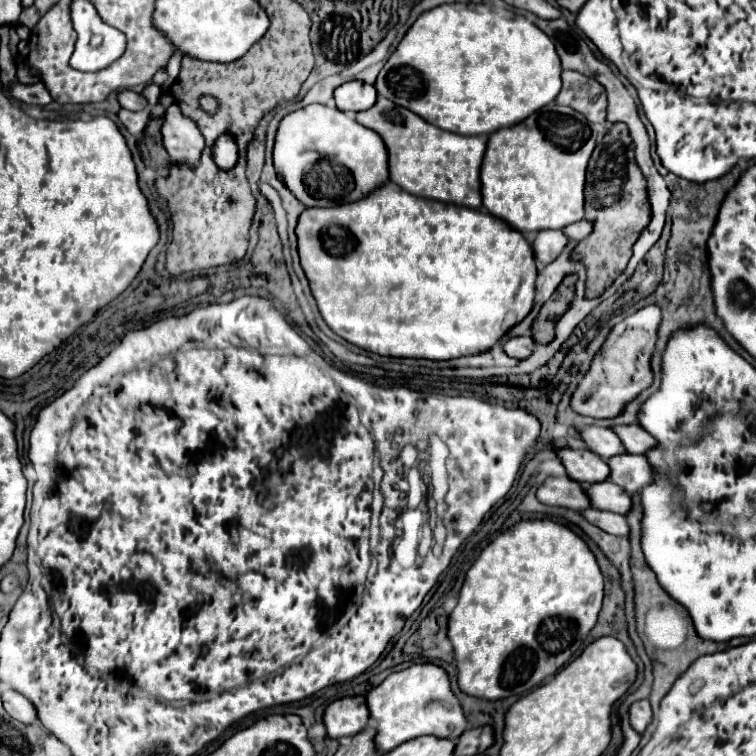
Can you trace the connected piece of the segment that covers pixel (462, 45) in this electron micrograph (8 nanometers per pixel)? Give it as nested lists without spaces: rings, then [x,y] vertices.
[[[442,4],[442,6],[436,6],[436,8],[428,10],[428,12],[424,12],[412,24],[412,28],[406,32],[406,36],[402,38],[402,42],[398,44],[398,48],[394,50],[390,60],[380,70],[378,80],[376,80],[376,90],[378,90],[380,96],[396,102],[398,106],[404,106],[404,108],[416,112],[418,116],[422,116],[424,120],[428,120],[430,124],[434,124],[434,126],[438,126],[442,130],[448,130],[448,132],[454,132],[454,134],[464,134],[464,136],[474,136],[474,134],[492,134],[492,132],[496,132],[500,128],[520,124],[530,114],[534,114],[542,106],[550,104],[558,96],[558,92],[562,88],[560,74],[562,74],[562,66],[560,66],[560,58],[556,54],[554,44],[550,42],[550,38],[536,24],[526,20],[522,14],[516,14],[516,12],[506,10],[506,8],[488,6],[488,4]]]

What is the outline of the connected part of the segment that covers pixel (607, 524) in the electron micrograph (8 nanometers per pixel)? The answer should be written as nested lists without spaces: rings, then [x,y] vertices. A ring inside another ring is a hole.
[[[588,508],[582,512],[586,516],[586,520],[594,526],[598,526],[600,530],[614,534],[614,536],[628,536],[630,534],[630,526],[626,522],[626,516],[616,516],[614,512],[602,512],[596,508]]]

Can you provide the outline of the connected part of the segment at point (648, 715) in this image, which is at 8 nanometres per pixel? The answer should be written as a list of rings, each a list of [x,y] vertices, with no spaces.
[[[640,700],[640,702],[634,702],[632,708],[630,708],[630,724],[632,728],[642,734],[648,724],[652,722],[652,706],[648,700]]]

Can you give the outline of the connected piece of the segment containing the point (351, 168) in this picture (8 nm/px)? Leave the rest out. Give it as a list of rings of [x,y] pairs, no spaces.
[[[310,104],[288,114],[276,134],[274,168],[278,178],[308,208],[330,208],[366,198],[390,180],[388,150],[374,130],[324,104]]]

